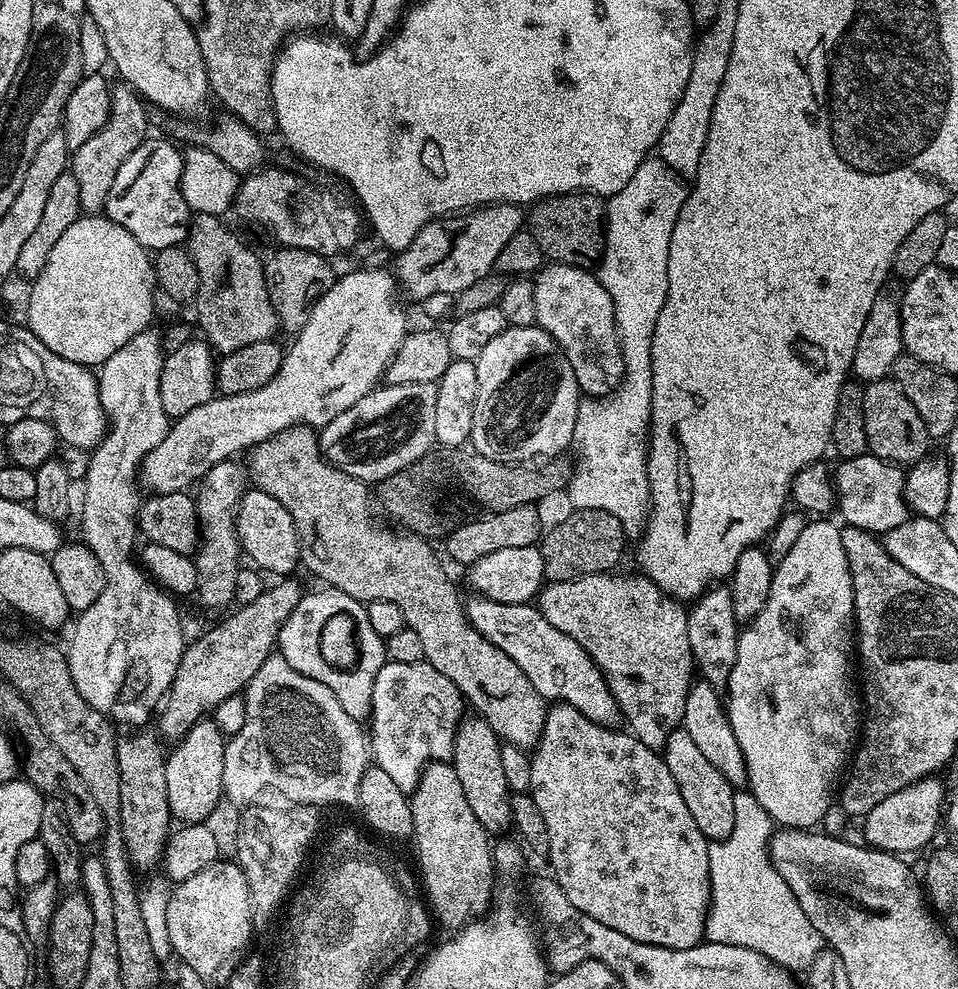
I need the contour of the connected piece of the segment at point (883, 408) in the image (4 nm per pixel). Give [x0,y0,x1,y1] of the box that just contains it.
[864,380,930,466]

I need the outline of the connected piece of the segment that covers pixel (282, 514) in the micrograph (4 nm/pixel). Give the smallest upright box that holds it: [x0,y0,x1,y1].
[236,490,301,578]

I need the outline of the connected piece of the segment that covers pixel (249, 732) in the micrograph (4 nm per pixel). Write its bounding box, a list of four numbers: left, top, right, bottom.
[222,654,370,806]

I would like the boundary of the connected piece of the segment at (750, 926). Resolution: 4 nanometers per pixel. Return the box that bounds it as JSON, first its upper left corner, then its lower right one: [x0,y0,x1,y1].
[704,790,826,970]

